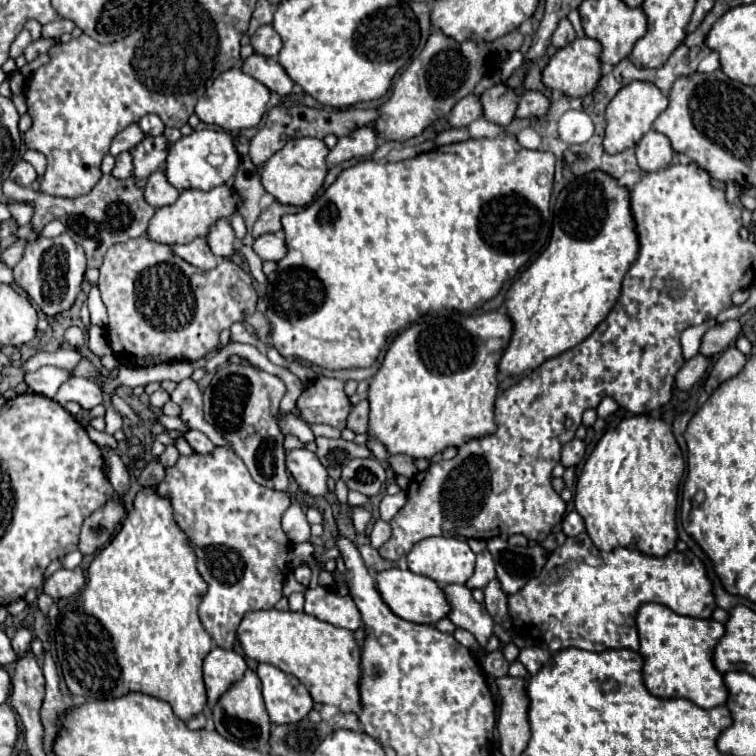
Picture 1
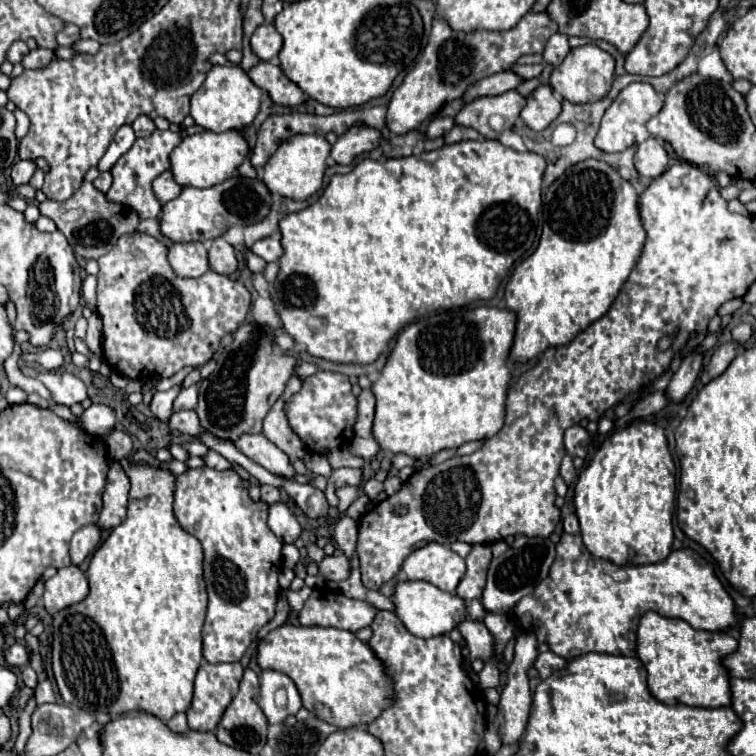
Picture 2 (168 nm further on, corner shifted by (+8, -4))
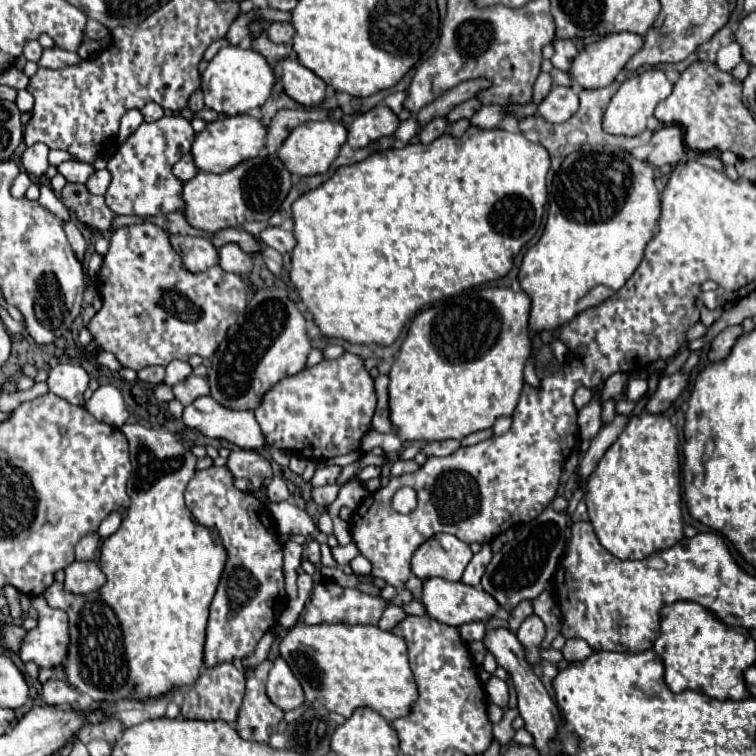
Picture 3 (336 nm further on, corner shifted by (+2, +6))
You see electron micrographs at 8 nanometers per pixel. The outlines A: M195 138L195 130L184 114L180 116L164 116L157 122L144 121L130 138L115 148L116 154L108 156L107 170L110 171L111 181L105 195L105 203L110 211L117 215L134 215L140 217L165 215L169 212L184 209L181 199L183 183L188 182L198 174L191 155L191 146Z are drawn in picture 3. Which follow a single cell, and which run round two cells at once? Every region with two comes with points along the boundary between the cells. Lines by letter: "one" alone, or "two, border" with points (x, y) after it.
A: two, border (190, 153), (186, 153), (171, 168), (171, 172), (182, 183)

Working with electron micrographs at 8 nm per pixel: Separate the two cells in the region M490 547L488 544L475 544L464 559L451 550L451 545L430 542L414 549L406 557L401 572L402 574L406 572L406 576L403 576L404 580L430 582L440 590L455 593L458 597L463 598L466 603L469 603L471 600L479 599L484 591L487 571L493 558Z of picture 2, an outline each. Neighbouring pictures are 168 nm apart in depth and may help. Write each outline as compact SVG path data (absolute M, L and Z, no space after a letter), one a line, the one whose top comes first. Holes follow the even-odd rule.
M430 542L414 549L401 567L404 580L430 582L440 590L455 593L466 573L465 559L451 550L451 545Z
M475 544L465 558L466 573L458 583L455 594L466 603L479 599L487 582L487 571L492 561L491 546Z

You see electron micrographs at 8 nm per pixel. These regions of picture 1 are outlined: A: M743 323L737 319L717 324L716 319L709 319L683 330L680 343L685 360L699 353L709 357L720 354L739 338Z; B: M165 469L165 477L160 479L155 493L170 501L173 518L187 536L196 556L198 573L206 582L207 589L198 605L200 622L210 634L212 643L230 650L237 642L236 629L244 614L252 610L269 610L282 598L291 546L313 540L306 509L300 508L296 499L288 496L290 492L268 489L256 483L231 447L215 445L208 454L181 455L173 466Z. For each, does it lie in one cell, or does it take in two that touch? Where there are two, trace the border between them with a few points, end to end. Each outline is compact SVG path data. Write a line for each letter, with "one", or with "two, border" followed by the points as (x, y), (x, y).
A: two, border (716, 325), (713, 325), (701, 337), (700, 352)
B: two, border (292, 499), (281, 515), (280, 521), (281, 530), (291, 545)

